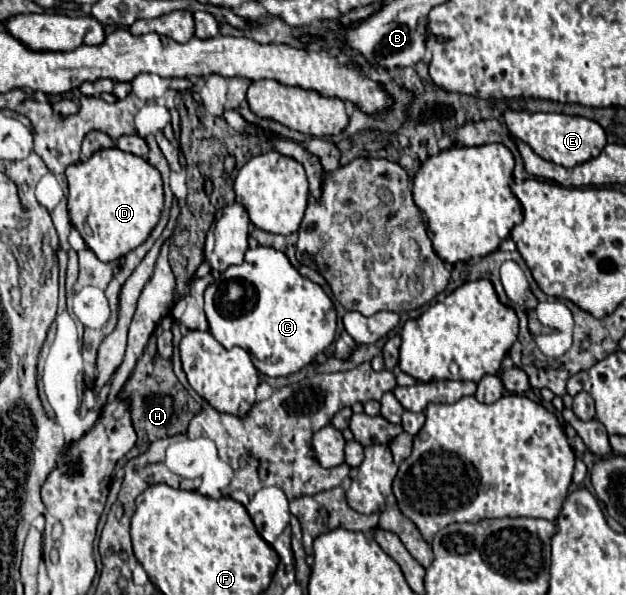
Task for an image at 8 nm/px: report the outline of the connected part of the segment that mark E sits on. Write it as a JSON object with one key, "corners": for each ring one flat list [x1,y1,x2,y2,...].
{"corners":[[506,110,504,122,514,138,524,140,530,148,544,160,554,164,572,168,582,164,602,152,606,146,606,134,602,126,594,120,582,116,568,116,568,114,554,114,554,112,526,112,526,110]]}

